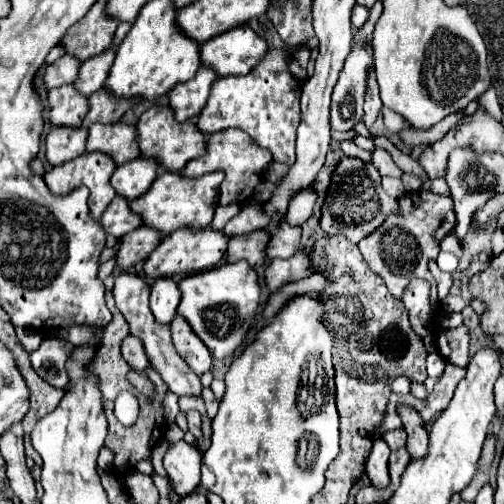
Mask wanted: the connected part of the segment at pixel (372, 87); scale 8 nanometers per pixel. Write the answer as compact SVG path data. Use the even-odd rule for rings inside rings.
M371 72L371 78L369 78L369 90L367 90L367 96L365 96L365 114L363 114L363 124L367 128L373 126L373 122L377 120L379 112L381 112L381 98L379 98L379 88L377 88L377 82L375 82L375 76Z

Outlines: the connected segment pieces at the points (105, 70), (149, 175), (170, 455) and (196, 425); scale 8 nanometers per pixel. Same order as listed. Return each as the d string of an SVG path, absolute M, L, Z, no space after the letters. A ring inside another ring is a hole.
M107 48L101 56L95 56L87 62L83 62L83 66L79 68L79 76L77 82L73 82L73 86L77 86L77 92L81 92L83 96L91 96L93 92L101 90L107 76L109 76L109 68L113 64L115 58L115 48Z
M137 158L123 166L119 166L111 176L111 186L115 188L117 196L125 200L135 200L137 196L145 194L151 186L151 182L157 176L157 162Z
M185 440L171 444L163 456L167 480L175 494L187 496L201 482L201 456L195 446Z
M197 410L187 412L187 422L189 422L189 432L201 440L203 438L201 436L201 414Z

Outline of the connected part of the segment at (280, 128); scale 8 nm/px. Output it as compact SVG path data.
M271 50L263 56L261 64L245 76L219 78L211 86L211 96L197 116L197 128L205 136L227 128L241 128L255 144L269 150L273 160L291 166L295 162L295 130L299 124L299 98L303 82L287 68L287 54Z

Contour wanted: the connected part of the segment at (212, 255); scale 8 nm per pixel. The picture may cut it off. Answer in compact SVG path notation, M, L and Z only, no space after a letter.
M179 228L173 232L173 236L165 236L159 246L149 254L149 258L143 264L143 272L149 280L157 278L173 278L175 274L197 274L205 272L209 268L221 266L225 258L229 238L223 232L213 232L209 228L205 230L189 230L189 228Z

